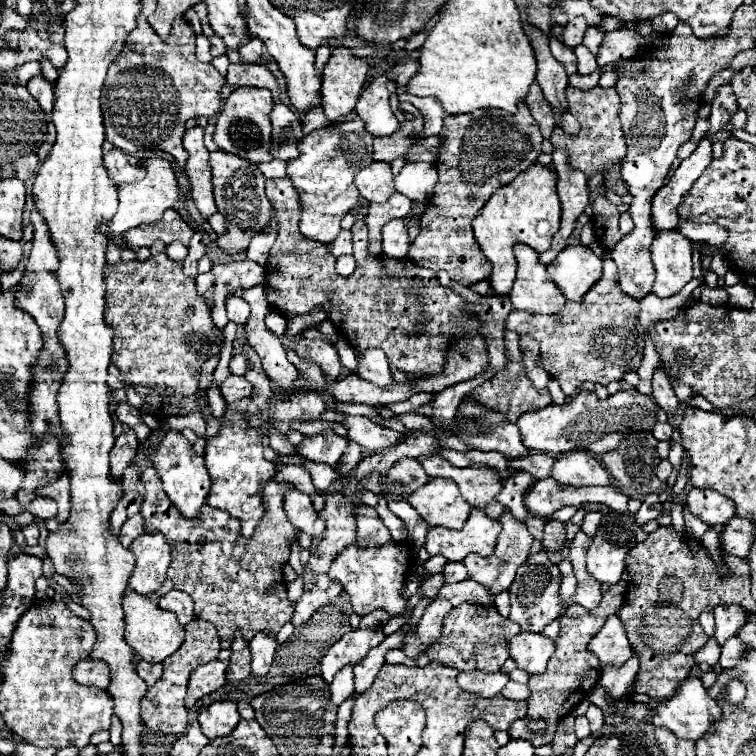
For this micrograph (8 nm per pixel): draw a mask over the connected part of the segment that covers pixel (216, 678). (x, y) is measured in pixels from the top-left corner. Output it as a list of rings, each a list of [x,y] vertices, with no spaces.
[[[214,659],[200,669],[192,671],[190,683],[188,683],[188,695],[186,695],[186,707],[192,707],[198,699],[204,695],[220,689],[226,683],[226,671],[228,671],[228,661]]]

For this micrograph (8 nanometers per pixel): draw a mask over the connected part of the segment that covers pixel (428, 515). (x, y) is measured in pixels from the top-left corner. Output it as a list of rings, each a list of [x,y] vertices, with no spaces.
[[[442,477],[430,479],[420,491],[414,491],[408,497],[408,503],[430,527],[442,525],[448,529],[460,529],[472,511],[462,499],[456,483]]]

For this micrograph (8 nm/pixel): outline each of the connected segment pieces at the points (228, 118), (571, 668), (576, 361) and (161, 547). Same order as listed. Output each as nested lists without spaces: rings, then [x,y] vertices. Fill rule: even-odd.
[[[240,87],[230,93],[226,99],[218,121],[216,121],[216,133],[214,141],[220,149],[240,155],[252,163],[264,163],[270,161],[270,117],[268,113],[272,111],[272,91],[268,89],[256,89],[256,87]]]
[[[620,581],[618,585],[604,585],[604,591],[602,591],[604,597],[602,597],[602,601],[600,601],[600,605],[596,609],[586,611],[580,605],[570,605],[560,615],[560,635],[556,637],[556,653],[548,661],[546,673],[530,677],[530,681],[528,681],[528,687],[532,691],[532,695],[530,695],[530,707],[528,707],[526,717],[522,717],[516,723],[512,723],[510,737],[514,737],[514,739],[528,739],[536,747],[540,747],[544,743],[550,743],[552,737],[554,737],[558,721],[564,715],[568,715],[574,709],[574,705],[576,705],[576,703],[570,701],[570,695],[576,693],[582,687],[582,697],[584,697],[596,685],[598,675],[600,675],[600,667],[598,667],[596,655],[592,655],[586,645],[588,645],[588,639],[592,639],[592,635],[596,635],[596,631],[600,631],[600,627],[604,625],[606,617],[616,613],[618,607],[624,605],[626,587],[628,587],[626,581]],[[536,719],[542,719],[546,723],[546,733],[538,735],[538,733],[532,733],[526,727],[528,721],[536,721]]]
[[[608,255],[602,259],[604,273],[580,303],[566,301],[560,315],[528,315],[526,311],[510,315],[510,327],[516,327],[520,335],[526,333],[540,343],[538,365],[560,381],[560,387],[568,397],[584,381],[600,385],[620,381],[628,369],[636,371],[642,361],[644,341],[636,329],[640,303],[616,287],[614,261]]]
[[[144,533],[134,539],[130,551],[136,555],[136,565],[130,575],[130,587],[142,595],[152,595],[166,579],[170,565],[170,545],[162,533]]]

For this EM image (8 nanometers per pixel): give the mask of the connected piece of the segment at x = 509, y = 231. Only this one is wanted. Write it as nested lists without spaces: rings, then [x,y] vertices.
[[[542,165],[528,167],[528,171],[520,173],[512,183],[508,183],[506,187],[496,191],[492,199],[488,199],[488,203],[476,215],[472,227],[482,253],[492,263],[492,293],[496,297],[504,297],[510,293],[516,279],[518,263],[514,257],[514,245],[530,245],[540,255],[550,247],[554,233],[560,229],[560,199],[556,193],[554,171]]]

